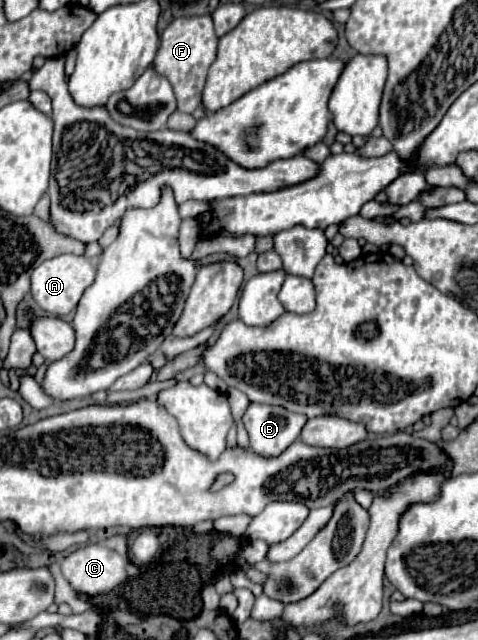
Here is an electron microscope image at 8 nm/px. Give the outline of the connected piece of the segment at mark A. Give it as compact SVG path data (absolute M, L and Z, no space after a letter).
M71 253L57 255L53 259L43 261L33 271L33 275L31 275L31 295L43 311L47 311L55 317L63 317L77 307L83 291L95 281L95 273L97 273L95 263L89 261L83 255L71 255Z

